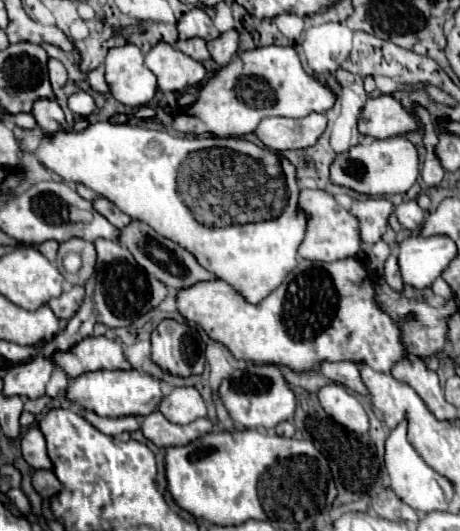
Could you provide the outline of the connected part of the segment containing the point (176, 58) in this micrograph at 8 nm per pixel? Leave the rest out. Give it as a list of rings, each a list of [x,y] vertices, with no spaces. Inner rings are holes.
[[[164,42],[146,54],[146,66],[156,74],[160,90],[184,92],[206,80],[206,68],[200,62]]]

